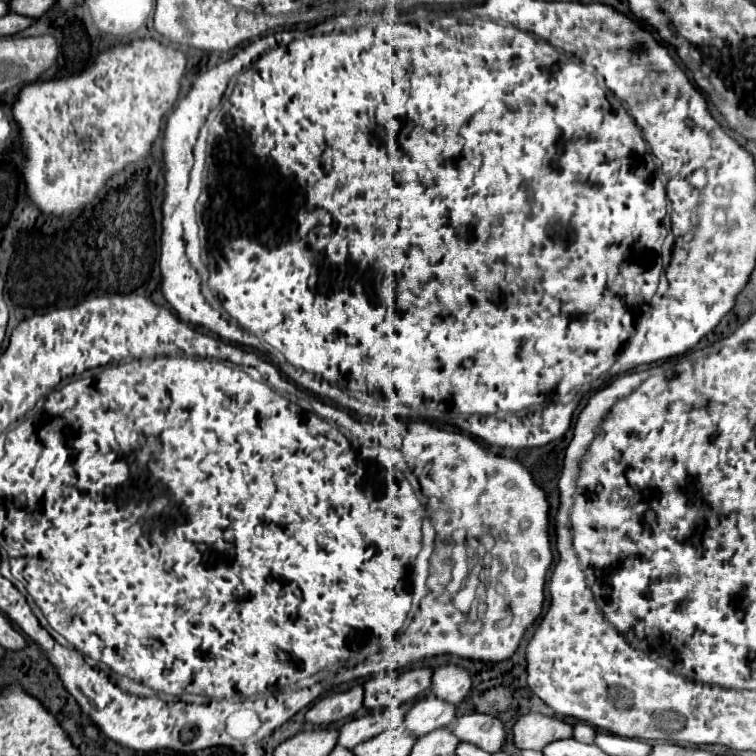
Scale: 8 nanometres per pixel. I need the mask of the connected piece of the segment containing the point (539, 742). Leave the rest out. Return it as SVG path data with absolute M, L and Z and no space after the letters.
M524 714L512 726L518 750L542 750L546 744L572 736L572 726L544 714Z

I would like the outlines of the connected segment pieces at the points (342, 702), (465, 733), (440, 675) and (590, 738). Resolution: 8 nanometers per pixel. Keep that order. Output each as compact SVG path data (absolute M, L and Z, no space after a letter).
M354 686L354 688L350 688L346 692L338 692L338 694L328 694L322 700L318 700L306 712L304 718L308 724L314 724L314 726L334 724L334 722L354 716L362 708L362 700L364 700L362 686Z
M474 712L468 716L458 716L458 718L454 718L450 730L454 732L454 736L460 738L460 742L476 744L478 748L482 748L490 754L500 752L504 746L504 740L506 740L502 722L490 714Z
M442 666L432 676L432 694L458 706L470 692L470 674L462 666Z
M578 724L574 726L574 738L578 742L584 742L584 744L594 744L594 728L588 726L588 724Z

